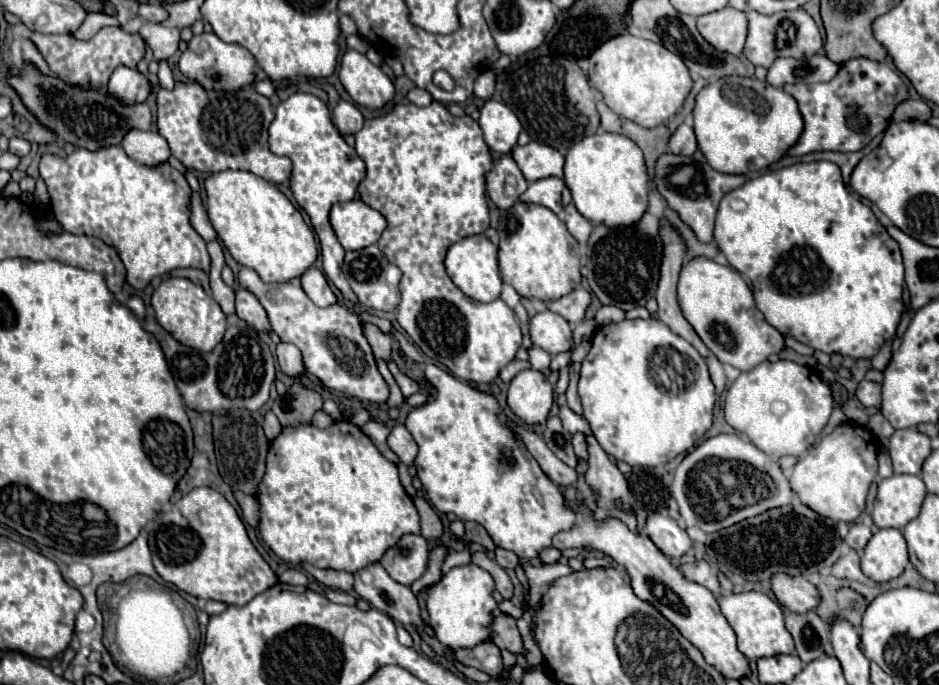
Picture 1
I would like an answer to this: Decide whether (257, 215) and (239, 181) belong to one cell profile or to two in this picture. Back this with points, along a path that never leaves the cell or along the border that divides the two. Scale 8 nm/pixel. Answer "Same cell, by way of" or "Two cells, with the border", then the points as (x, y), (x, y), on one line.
Same cell, by way of (259, 211), (240, 196)

